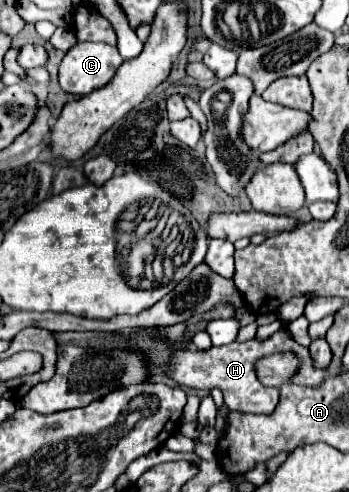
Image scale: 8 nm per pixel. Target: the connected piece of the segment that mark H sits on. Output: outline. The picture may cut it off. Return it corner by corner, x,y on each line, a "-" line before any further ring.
278,330
276,334
272,334
268,340
264,342
256,342
256,340
248,340
248,342
232,342
228,346
220,346
220,348
208,348
208,350
176,350
174,356
168,362
168,370
166,376
170,380
174,380
180,386
186,388
194,388
194,390
212,390
212,388
220,388
224,392
224,402
230,410
240,410
240,412
256,412
256,414
270,414
274,412
276,404
278,404
278,388
272,386
264,386
258,376
256,376
256,364
258,360
270,356
270,354
278,354
278,352
294,352
300,360
298,370
292,374
292,384
300,384
300,386
318,386
322,382
322,378
326,376
326,370
316,370
312,366
312,358
308,354
308,348
296,344
286,330

